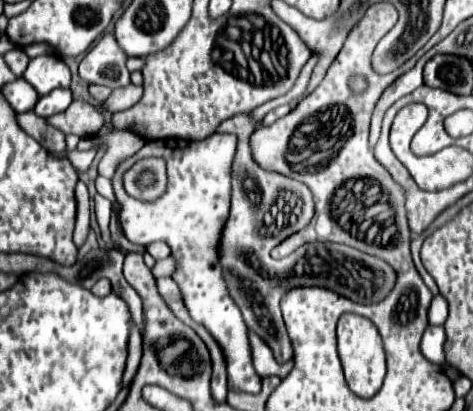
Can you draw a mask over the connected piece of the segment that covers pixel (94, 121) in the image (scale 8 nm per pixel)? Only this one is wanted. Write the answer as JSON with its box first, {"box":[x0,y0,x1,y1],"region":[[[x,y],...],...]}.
{"box":[47,101,104,137],"region":[[[73,101],[63,113],[57,113],[47,121],[67,135],[87,137],[96,134],[104,126],[104,115],[102,110],[89,103],[81,105],[81,101]]]}

